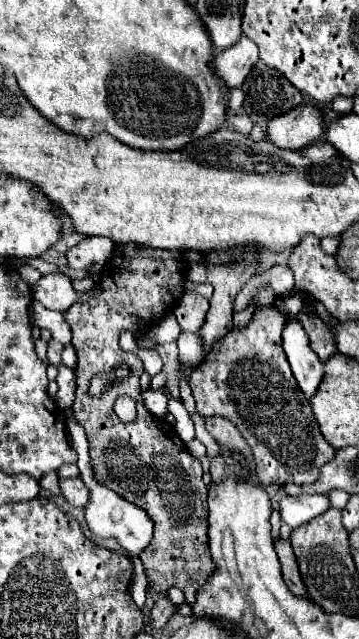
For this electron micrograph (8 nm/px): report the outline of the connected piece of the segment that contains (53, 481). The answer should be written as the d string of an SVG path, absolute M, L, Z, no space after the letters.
M53 471L53 473L45 475L39 483L41 483L41 487L45 487L51 495L59 495L59 493L61 493L61 489L59 489L59 477L57 477L57 471Z

